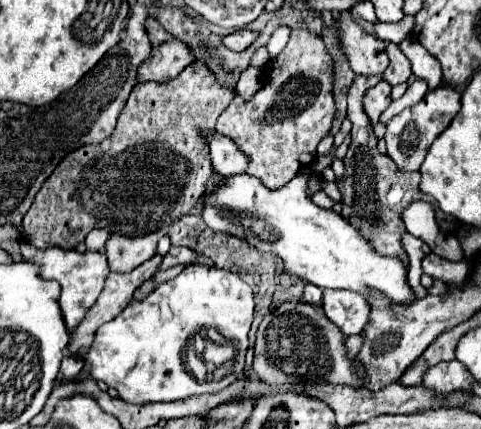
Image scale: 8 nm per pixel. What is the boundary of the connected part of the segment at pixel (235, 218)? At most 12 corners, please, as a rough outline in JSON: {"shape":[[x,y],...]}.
{"shape":[[235,174],[203,222],[319,288],[415,300],[407,270],[335,210],[311,174],[281,190]]}

